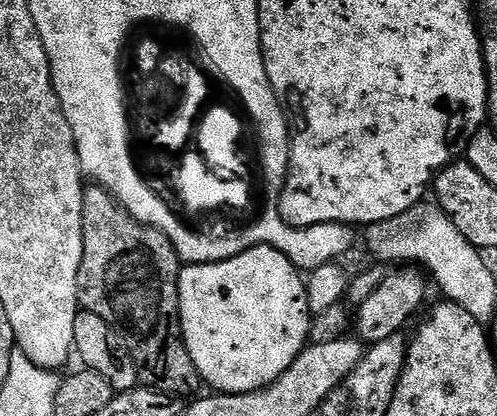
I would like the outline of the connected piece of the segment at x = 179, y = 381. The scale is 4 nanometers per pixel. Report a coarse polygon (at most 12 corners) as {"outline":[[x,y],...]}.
{"outline":[[105,187],[82,197],[79,308],[141,386],[199,394],[180,260]]}

